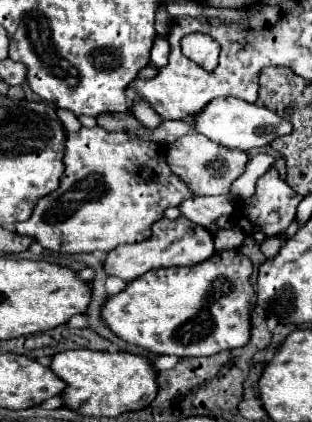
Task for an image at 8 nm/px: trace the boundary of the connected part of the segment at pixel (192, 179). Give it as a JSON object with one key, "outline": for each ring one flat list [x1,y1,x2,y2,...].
{"outline":[[191,131,167,147,167,161,169,169,175,175,179,175,185,181,185,185,189,185,189,191,193,191,193,195,199,197,229,193,231,183,245,171,249,157,241,149,227,149,223,145,209,141,205,135]]}

